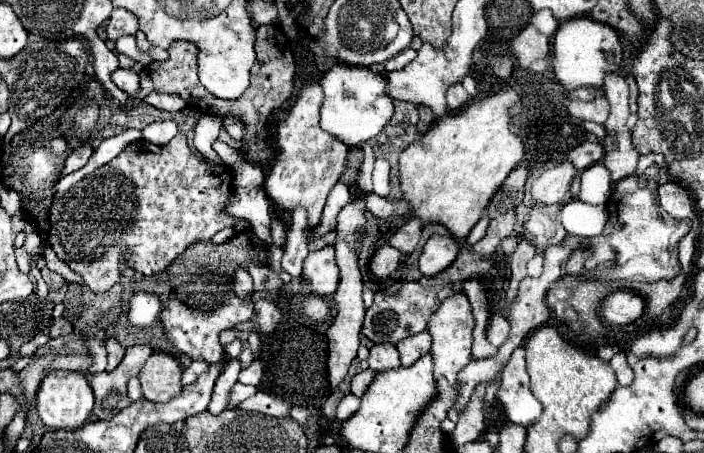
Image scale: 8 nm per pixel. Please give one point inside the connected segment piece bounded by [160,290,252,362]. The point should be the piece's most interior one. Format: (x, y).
(195, 333)

